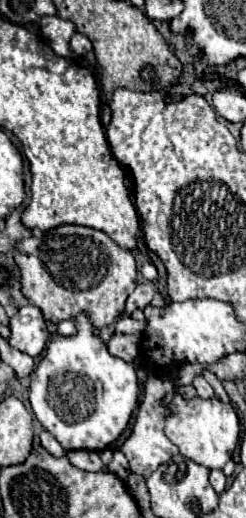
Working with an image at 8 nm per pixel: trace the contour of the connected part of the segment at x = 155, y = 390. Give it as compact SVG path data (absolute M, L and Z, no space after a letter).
M150 375L144 385L144 399L138 407L138 413L136 413L136 419L132 425L132 433L120 447L120 451L126 455L126 459L130 463L130 471L138 473L142 477L150 477L150 473L154 473L158 469L158 465L162 465L164 461L170 461L178 453L178 447L164 435L164 419L170 415L170 409L162 405L162 399L168 391L176 391L186 399L192 399L196 395L196 389L192 385L176 385L172 377L162 379L162 375Z

